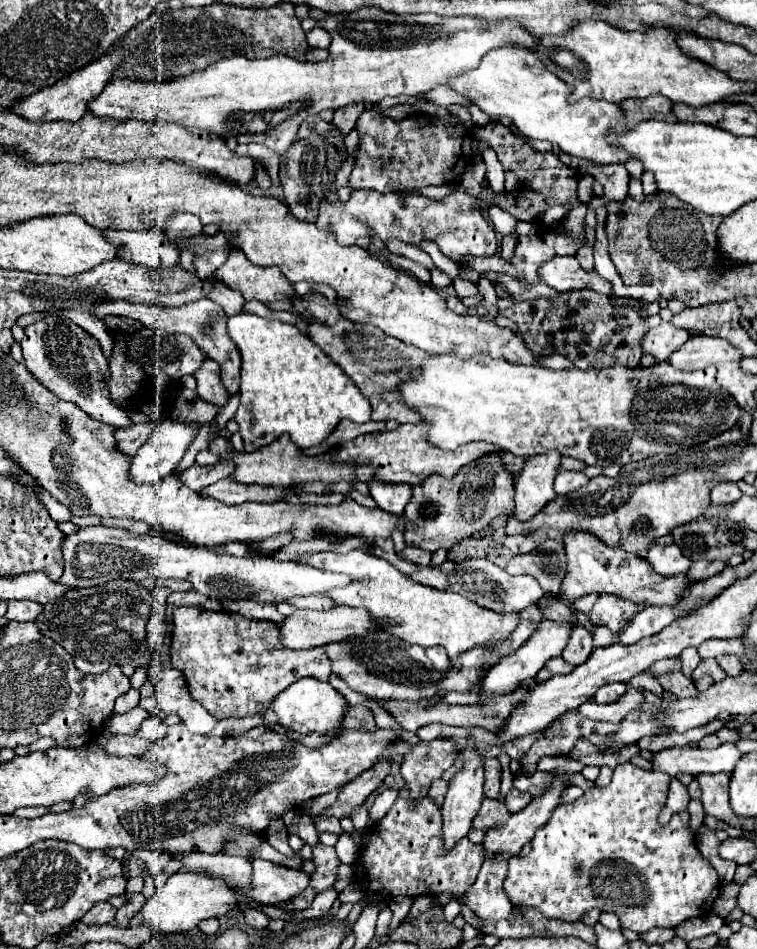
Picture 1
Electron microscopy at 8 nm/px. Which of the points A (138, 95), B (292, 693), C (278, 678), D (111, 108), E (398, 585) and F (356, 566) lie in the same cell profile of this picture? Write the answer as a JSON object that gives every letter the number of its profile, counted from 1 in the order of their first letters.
{"A":1,"B":2,"C":3,"D":1,"E":4,"F":4}

